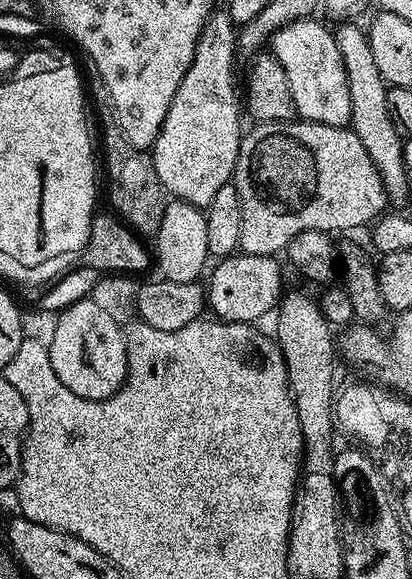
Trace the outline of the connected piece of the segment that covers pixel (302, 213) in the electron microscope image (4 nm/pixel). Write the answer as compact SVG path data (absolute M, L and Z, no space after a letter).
M290 121L288 123L257 123L254 131L246 130L241 140L239 157L233 170L231 182L239 193L239 205L243 205L243 233L239 233L241 242L240 250L247 255L272 255L276 256L277 251L284 252L289 246L289 242L299 233L308 231L353 231L356 227L361 227L364 223L376 220L378 216L386 210L385 203L390 202L389 195L385 192L383 181L379 177L379 169L375 169L375 161L367 157L367 149L363 149L363 141L349 127L332 127L322 123L311 123L308 121Z

